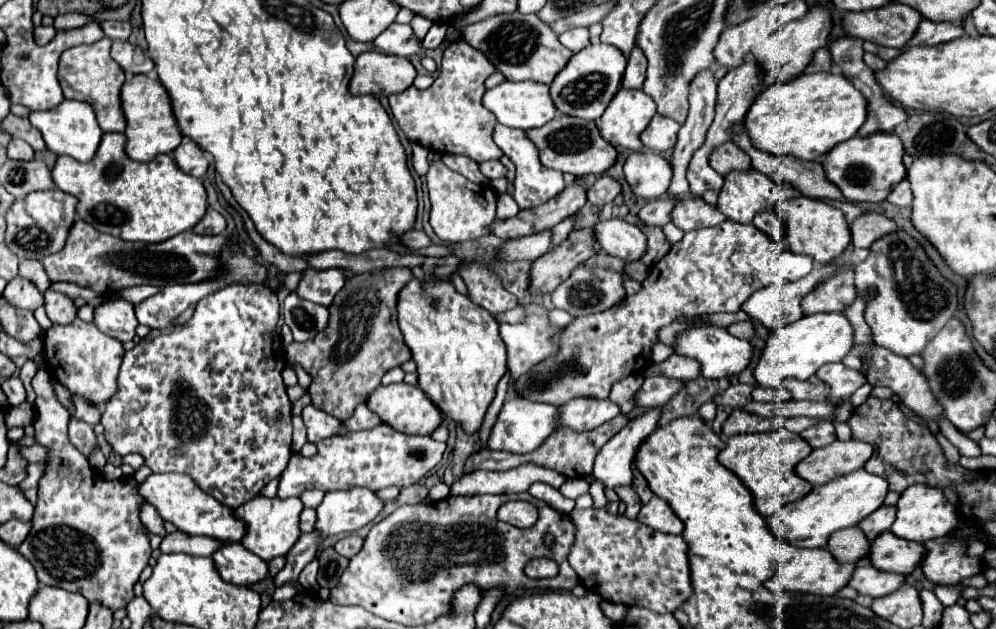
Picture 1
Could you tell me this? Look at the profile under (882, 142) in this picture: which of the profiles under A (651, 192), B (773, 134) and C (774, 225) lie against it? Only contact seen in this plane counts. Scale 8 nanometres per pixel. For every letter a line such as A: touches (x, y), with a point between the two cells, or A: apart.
A: apart
B: touches (840, 142)
C: apart

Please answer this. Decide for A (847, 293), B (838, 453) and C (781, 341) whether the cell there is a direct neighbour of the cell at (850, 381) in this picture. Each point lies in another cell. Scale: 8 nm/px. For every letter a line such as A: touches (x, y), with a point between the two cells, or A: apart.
A: apart
B: apart
C: touches (826, 364)

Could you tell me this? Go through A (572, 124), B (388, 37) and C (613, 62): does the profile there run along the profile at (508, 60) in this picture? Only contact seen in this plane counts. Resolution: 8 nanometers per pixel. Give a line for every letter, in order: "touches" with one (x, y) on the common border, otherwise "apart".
A: apart
B: apart
C: touches (561, 69)

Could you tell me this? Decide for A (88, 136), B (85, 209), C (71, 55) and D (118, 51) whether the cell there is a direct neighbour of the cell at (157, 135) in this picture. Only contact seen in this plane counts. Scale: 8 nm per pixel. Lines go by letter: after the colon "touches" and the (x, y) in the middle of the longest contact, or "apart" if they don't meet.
A: apart
B: touches (140, 160)
C: touches (120, 104)
D: touches (136, 73)

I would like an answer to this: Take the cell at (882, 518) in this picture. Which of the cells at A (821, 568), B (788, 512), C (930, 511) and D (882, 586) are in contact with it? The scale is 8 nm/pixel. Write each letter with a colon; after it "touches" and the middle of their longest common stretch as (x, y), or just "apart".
A: apart
B: touches (869, 514)
C: touches (896, 517)
D: apart

